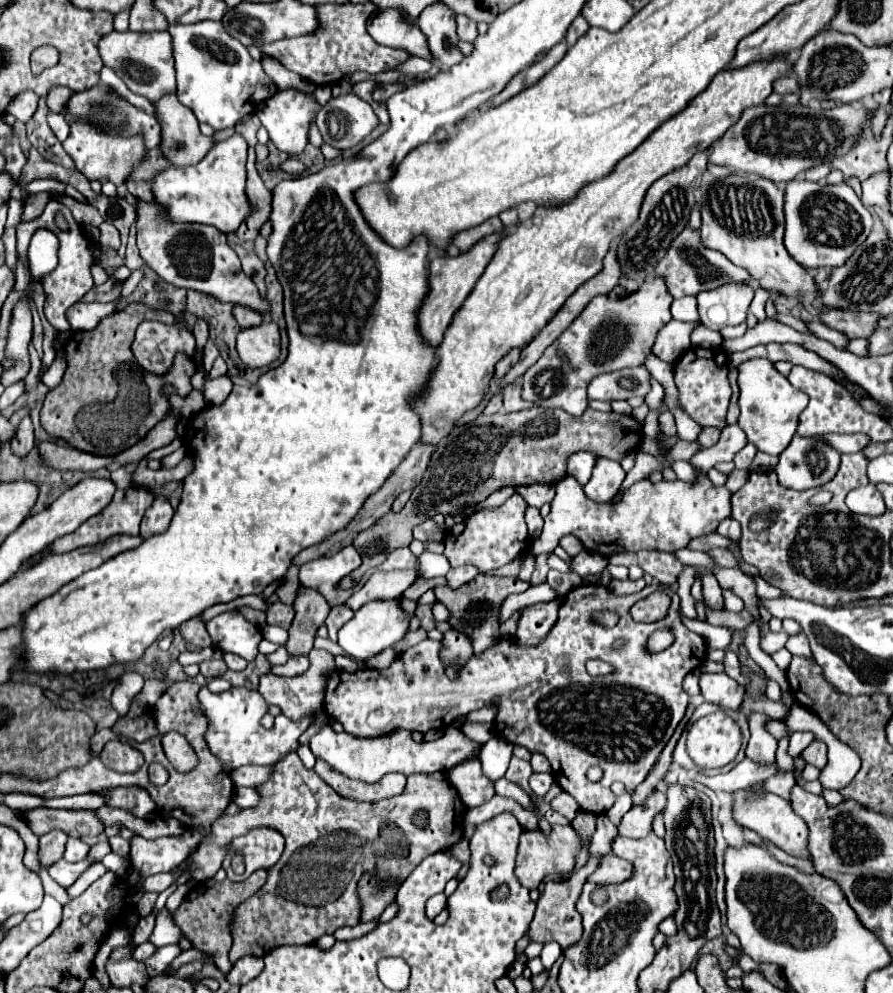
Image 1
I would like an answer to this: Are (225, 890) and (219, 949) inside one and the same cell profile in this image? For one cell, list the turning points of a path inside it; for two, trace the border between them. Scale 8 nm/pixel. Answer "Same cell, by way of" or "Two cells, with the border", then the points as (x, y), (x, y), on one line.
Same cell, by way of (224, 920)

